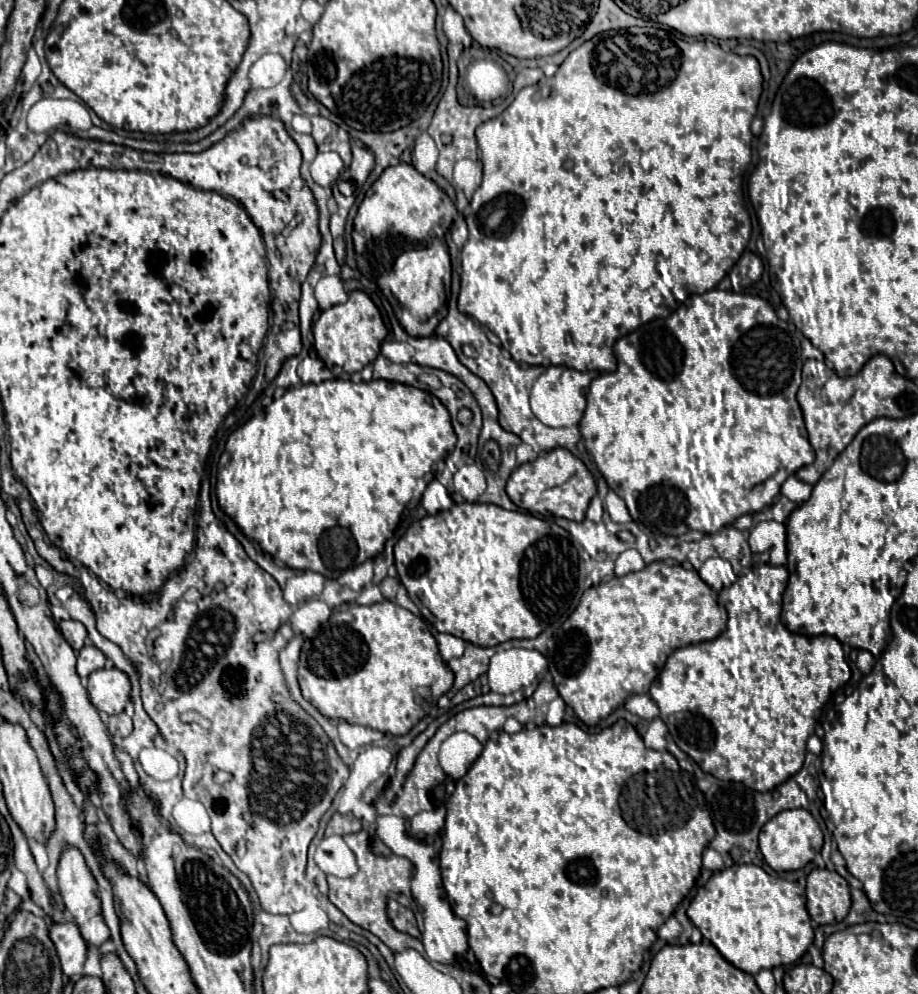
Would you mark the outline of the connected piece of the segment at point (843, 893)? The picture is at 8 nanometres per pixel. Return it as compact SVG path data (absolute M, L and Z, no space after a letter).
M813 869L807 877L807 911L817 925L843 921L851 907L847 881L829 869Z

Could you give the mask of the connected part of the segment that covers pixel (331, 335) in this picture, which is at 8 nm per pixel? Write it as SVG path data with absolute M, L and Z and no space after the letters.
M353 291L349 293L347 303L335 305L319 315L319 319L313 325L313 335L319 357L328 369L337 367L337 372L332 372L337 377L342 372L352 374L361 371L365 365L373 363L379 355L383 339L387 337L387 329L383 325L379 309L369 299L369 295L363 291Z

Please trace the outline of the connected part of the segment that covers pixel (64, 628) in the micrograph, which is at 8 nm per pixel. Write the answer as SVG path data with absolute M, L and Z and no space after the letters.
M61 621L59 623L59 627L61 627L61 633L63 633L63 637L67 639L67 643L75 649L75 651L81 651L81 647L85 645L85 639L87 639L87 629L85 629L85 625L83 623L79 623L79 621Z

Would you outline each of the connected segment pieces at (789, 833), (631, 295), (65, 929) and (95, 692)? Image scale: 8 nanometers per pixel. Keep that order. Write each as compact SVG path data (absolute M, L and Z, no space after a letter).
M789 809L777 813L773 819L765 823L759 835L759 849L765 857L765 863L777 873L803 869L815 857L815 853L821 851L821 845L823 845L823 833L819 829L819 823L805 809Z
M659 27L607 31L571 51L551 79L523 87L499 117L481 123L475 131L483 177L467 213L469 241L461 251L461 313L489 327L501 339L501 347L507 349L517 363L523 361L543 367L569 365L577 371L599 373L613 371L617 365L613 355L617 339L655 317L669 317L687 295L715 289L746 249L751 221L743 205L741 171L751 163L751 121L761 91L763 77L755 57L727 53L711 41L683 41Z
M53 923L49 933L55 943L63 973L67 977L83 973L83 965L87 959L87 943L81 937L79 927L75 923Z
M99 669L89 675L89 699L91 703L107 713L117 715L125 709L131 697L131 681L127 673L119 669Z

